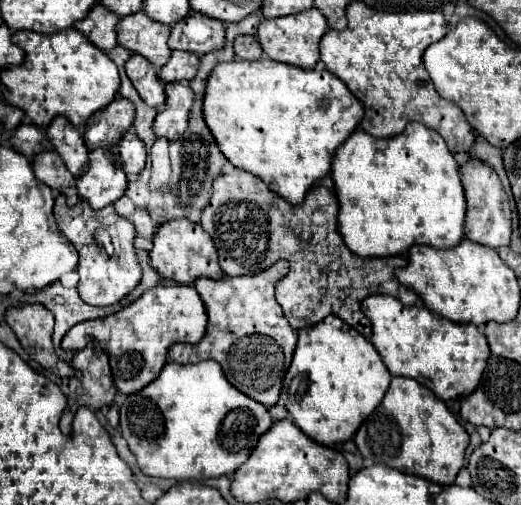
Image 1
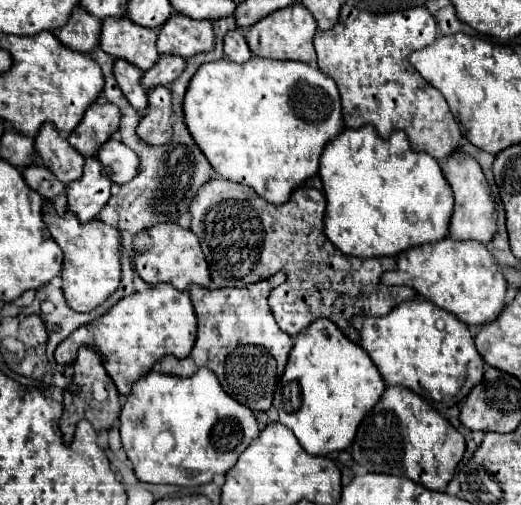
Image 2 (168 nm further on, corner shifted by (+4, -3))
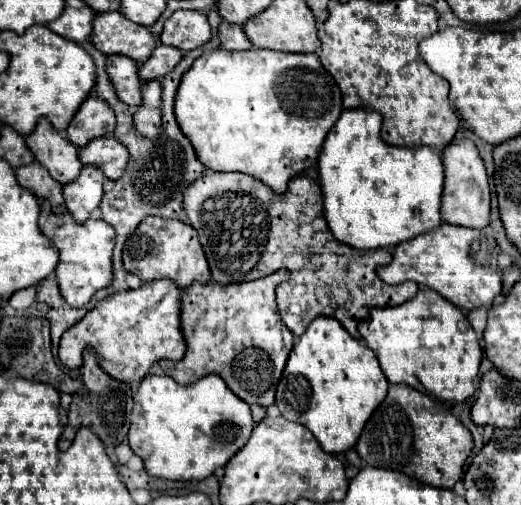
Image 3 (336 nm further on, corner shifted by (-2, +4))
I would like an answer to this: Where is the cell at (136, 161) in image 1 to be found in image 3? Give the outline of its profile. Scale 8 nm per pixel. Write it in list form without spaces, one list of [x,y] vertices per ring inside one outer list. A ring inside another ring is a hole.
[[[103,136],[91,140],[85,148],[79,148],[79,160],[97,166],[109,180],[117,180],[125,172],[129,152],[113,136]]]

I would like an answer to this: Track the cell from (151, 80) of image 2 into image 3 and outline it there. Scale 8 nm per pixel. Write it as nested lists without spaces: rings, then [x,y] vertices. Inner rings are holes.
[[[159,44],[159,46],[153,50],[153,54],[149,56],[149,60],[139,66],[139,78],[141,78],[143,82],[163,78],[167,72],[171,72],[171,68],[175,68],[175,64],[179,64],[181,56],[183,56],[183,54],[181,54],[177,48]]]

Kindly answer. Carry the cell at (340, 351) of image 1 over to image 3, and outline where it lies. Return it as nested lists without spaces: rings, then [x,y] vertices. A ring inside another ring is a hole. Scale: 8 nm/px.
[[[319,316],[289,354],[277,384],[277,406],[287,420],[309,428],[325,452],[339,454],[357,444],[365,422],[387,396],[387,388],[377,356],[363,342],[353,340],[335,318]]]

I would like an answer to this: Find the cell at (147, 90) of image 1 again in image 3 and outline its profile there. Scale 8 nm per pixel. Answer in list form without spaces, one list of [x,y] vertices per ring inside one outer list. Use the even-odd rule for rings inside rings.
[[[107,56],[107,76],[123,104],[131,108],[141,104],[141,80],[137,76],[137,64],[131,58]]]

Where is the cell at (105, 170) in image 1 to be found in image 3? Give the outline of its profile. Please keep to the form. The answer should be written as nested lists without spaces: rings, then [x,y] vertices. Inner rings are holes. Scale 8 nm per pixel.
[[[85,166],[77,180],[63,186],[65,206],[75,222],[83,224],[85,220],[89,220],[91,212],[99,206],[103,198],[103,182],[105,176],[103,172],[99,172],[99,168]]]

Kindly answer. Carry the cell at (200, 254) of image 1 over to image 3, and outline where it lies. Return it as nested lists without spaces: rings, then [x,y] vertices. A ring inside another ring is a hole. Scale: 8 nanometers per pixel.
[[[145,216],[137,226],[137,230],[127,238],[123,246],[123,268],[139,276],[143,282],[169,278],[181,290],[191,286],[193,282],[207,284],[211,280],[207,258],[203,254],[195,228],[179,220],[165,220],[159,216]]]

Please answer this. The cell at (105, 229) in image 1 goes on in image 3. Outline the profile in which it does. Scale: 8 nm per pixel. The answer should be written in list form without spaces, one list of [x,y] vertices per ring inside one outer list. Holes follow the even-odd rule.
[[[43,208],[39,214],[39,230],[59,250],[59,264],[55,268],[55,274],[61,296],[69,306],[83,308],[97,290],[111,284],[113,280],[111,254],[115,244],[115,232],[107,222],[89,218],[85,224],[77,224],[69,214],[53,214],[49,208]]]

